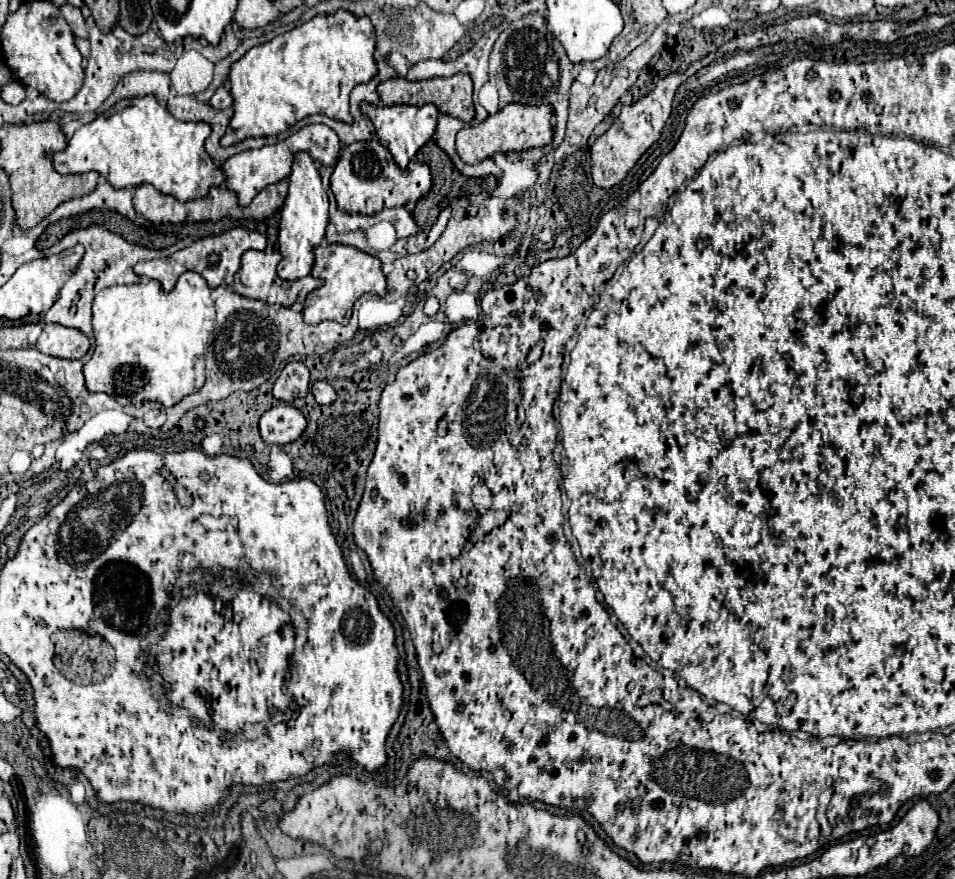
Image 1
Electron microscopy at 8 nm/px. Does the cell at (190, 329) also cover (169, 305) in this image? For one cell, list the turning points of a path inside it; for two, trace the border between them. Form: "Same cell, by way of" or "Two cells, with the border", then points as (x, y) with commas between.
Same cell, by way of (183, 315)

